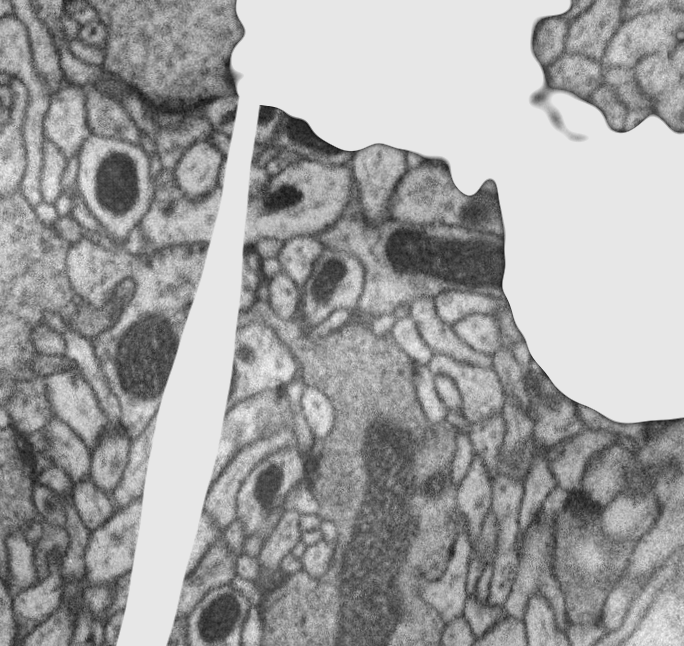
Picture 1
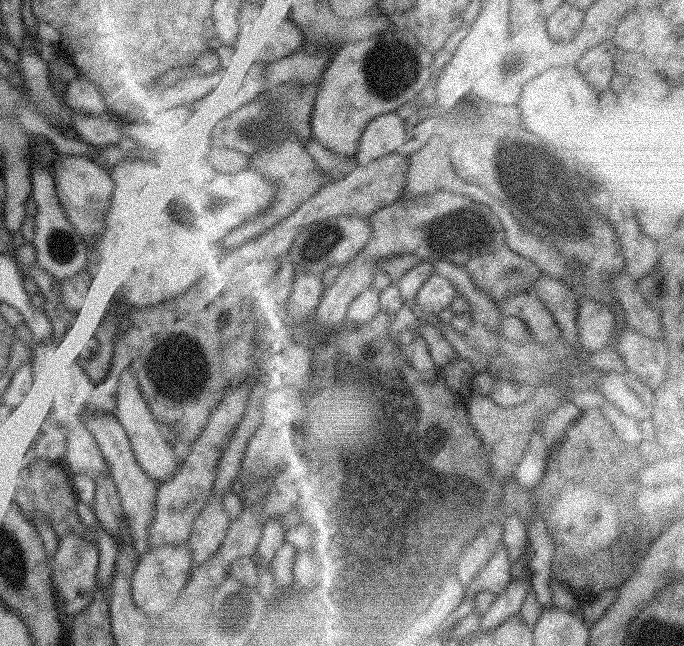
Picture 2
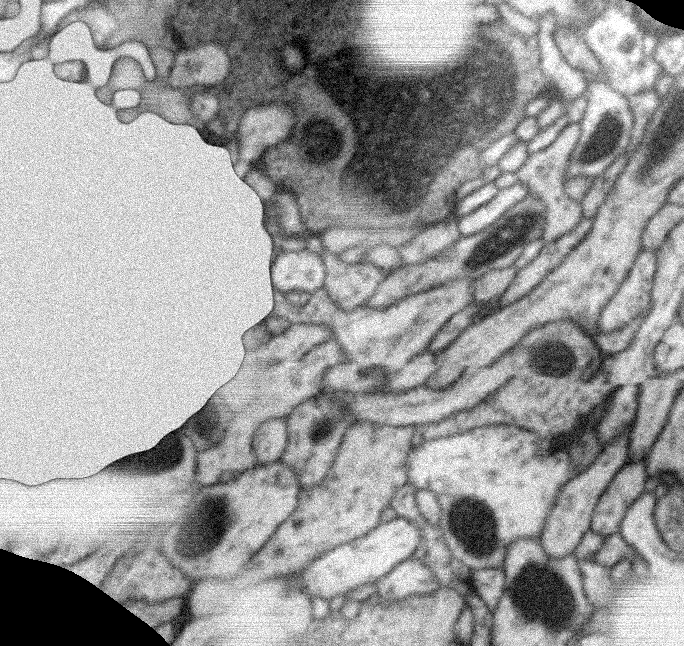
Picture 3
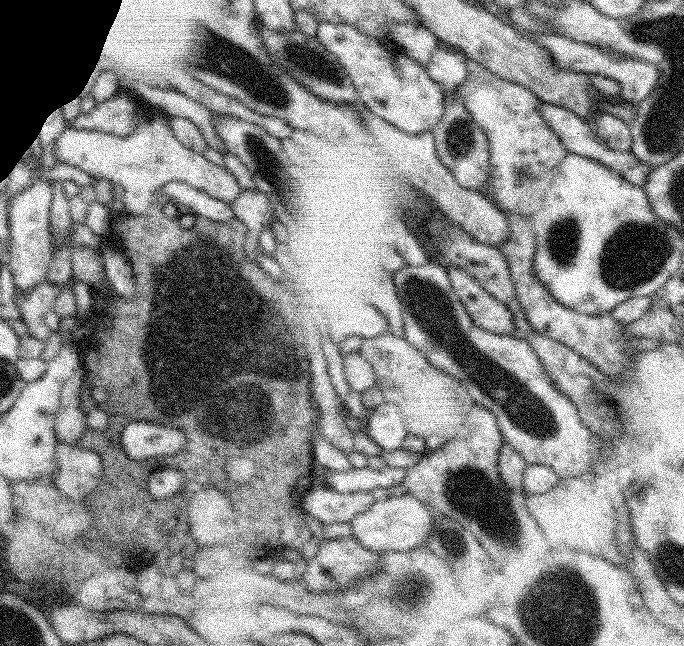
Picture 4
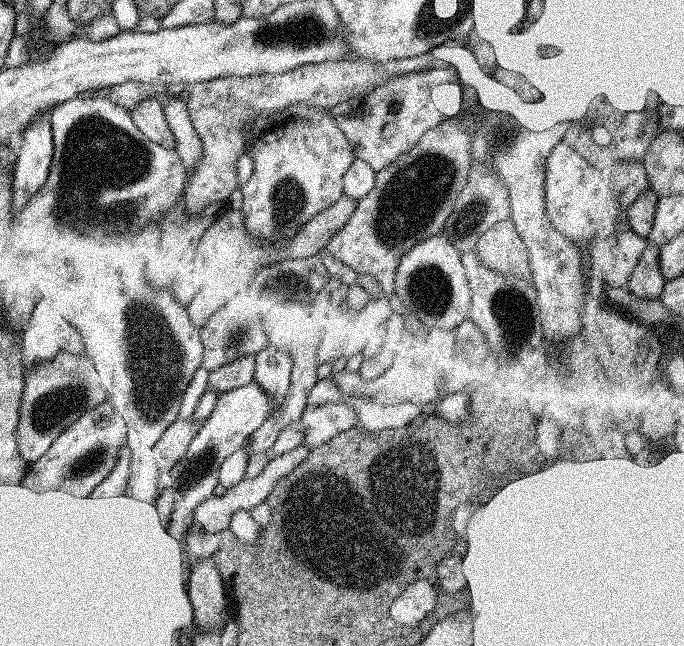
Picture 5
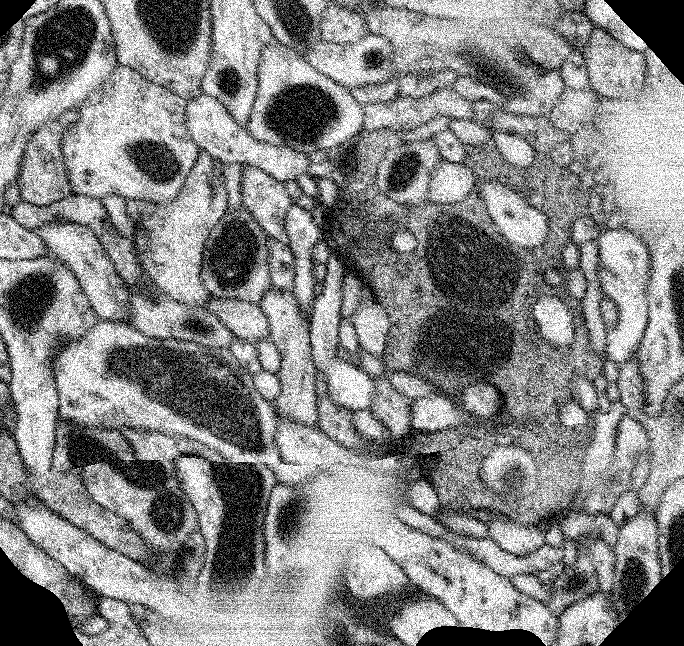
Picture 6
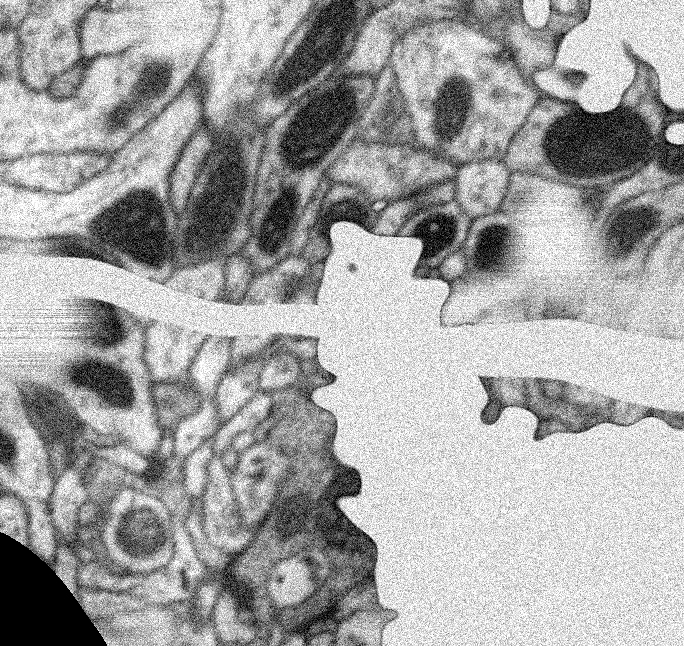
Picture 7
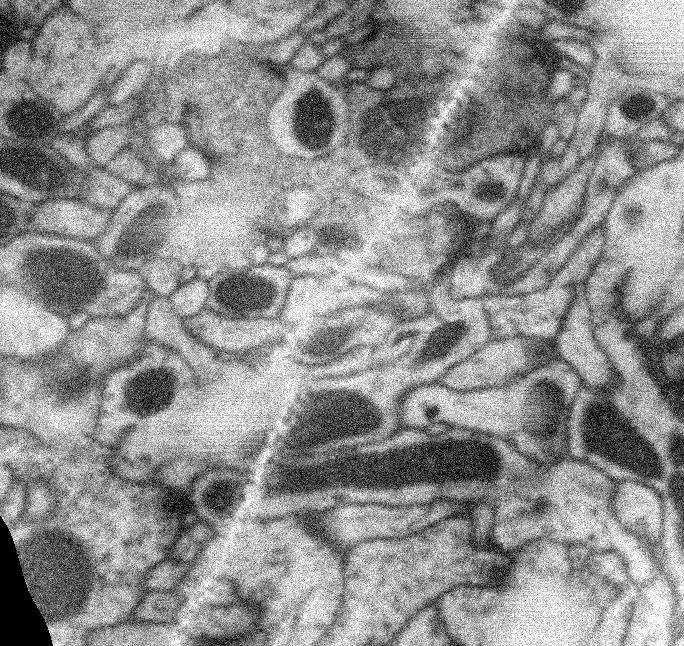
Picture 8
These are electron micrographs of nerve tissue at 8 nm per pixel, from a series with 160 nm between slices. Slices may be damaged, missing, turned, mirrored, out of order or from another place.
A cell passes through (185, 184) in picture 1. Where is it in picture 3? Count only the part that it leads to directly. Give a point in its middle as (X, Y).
(367, 558)

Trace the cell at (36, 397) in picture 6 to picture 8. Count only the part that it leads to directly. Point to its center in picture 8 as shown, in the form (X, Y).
(474, 617)

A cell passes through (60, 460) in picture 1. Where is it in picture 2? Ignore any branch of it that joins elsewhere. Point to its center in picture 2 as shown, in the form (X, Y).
(84, 456)

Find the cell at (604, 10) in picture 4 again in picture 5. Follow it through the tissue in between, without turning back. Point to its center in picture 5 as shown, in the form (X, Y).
(307, 32)

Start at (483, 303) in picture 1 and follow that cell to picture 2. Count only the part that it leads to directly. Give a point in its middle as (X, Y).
(417, 276)

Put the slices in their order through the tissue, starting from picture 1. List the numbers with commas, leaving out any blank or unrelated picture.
1, 2, 3, 4, 5, 6, 7, 8

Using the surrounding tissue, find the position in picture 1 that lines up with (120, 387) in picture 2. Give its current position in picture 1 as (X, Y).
(86, 368)

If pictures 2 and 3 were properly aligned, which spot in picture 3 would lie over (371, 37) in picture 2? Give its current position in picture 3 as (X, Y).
(225, 547)

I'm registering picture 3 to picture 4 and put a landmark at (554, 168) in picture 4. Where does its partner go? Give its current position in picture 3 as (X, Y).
(577, 460)

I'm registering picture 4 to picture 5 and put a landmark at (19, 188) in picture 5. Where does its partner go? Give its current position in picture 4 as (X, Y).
(625, 153)

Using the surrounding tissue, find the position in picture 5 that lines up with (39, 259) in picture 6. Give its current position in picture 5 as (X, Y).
(139, 142)

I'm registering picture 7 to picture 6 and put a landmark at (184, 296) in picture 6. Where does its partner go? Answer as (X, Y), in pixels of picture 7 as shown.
(309, 188)

